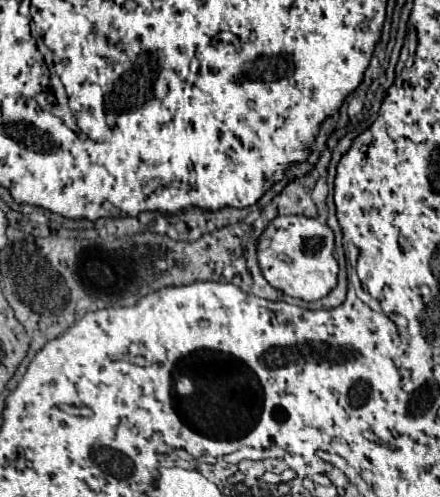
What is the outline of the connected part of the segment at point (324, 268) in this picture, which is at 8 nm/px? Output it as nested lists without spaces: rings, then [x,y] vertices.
[[[275,217],[257,243],[257,257],[263,277],[285,295],[317,301],[325,297],[337,285],[339,265],[333,257],[335,251],[335,235],[333,231],[311,217]]]

